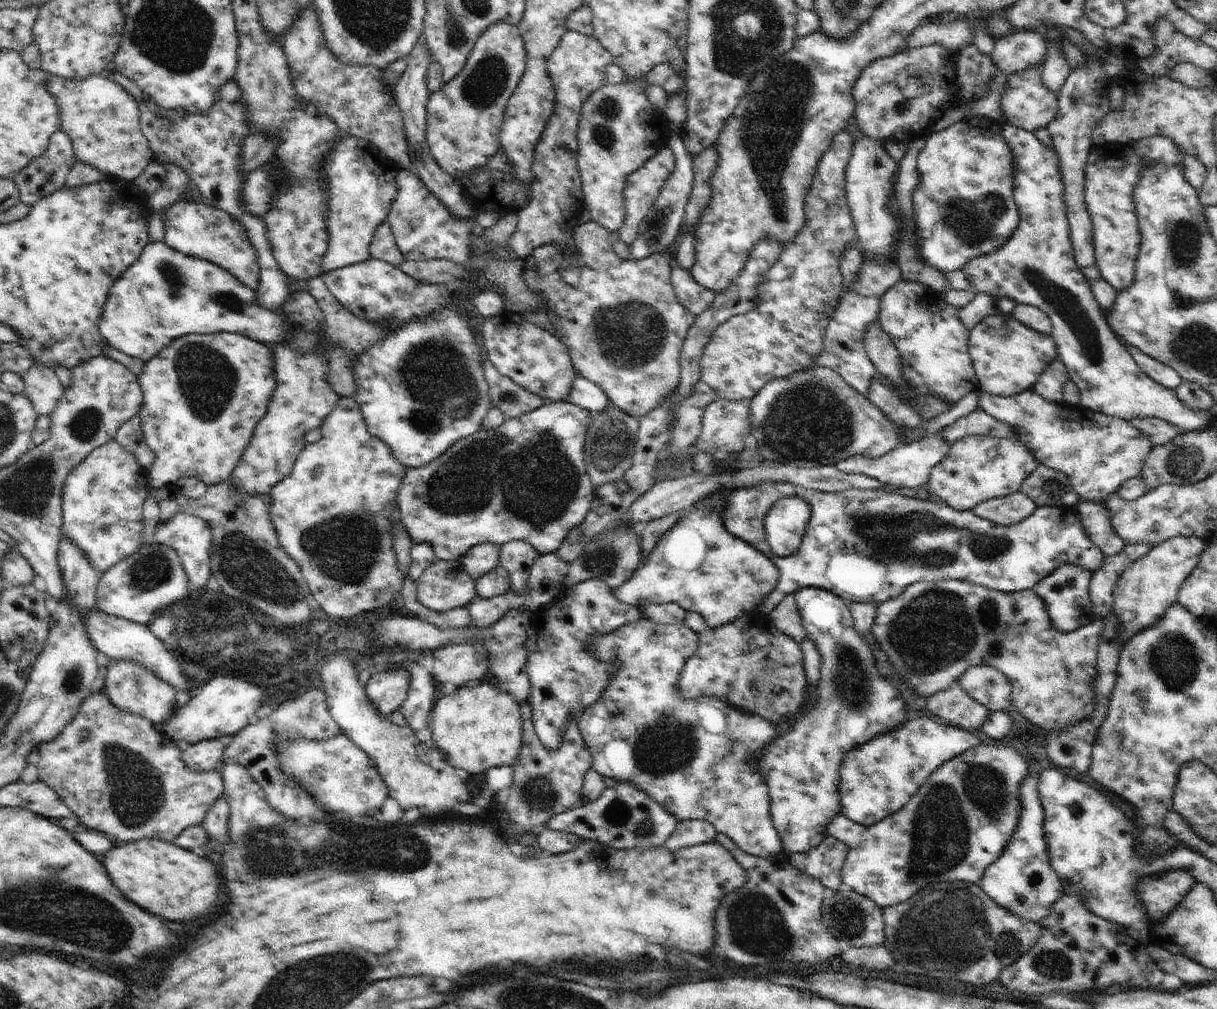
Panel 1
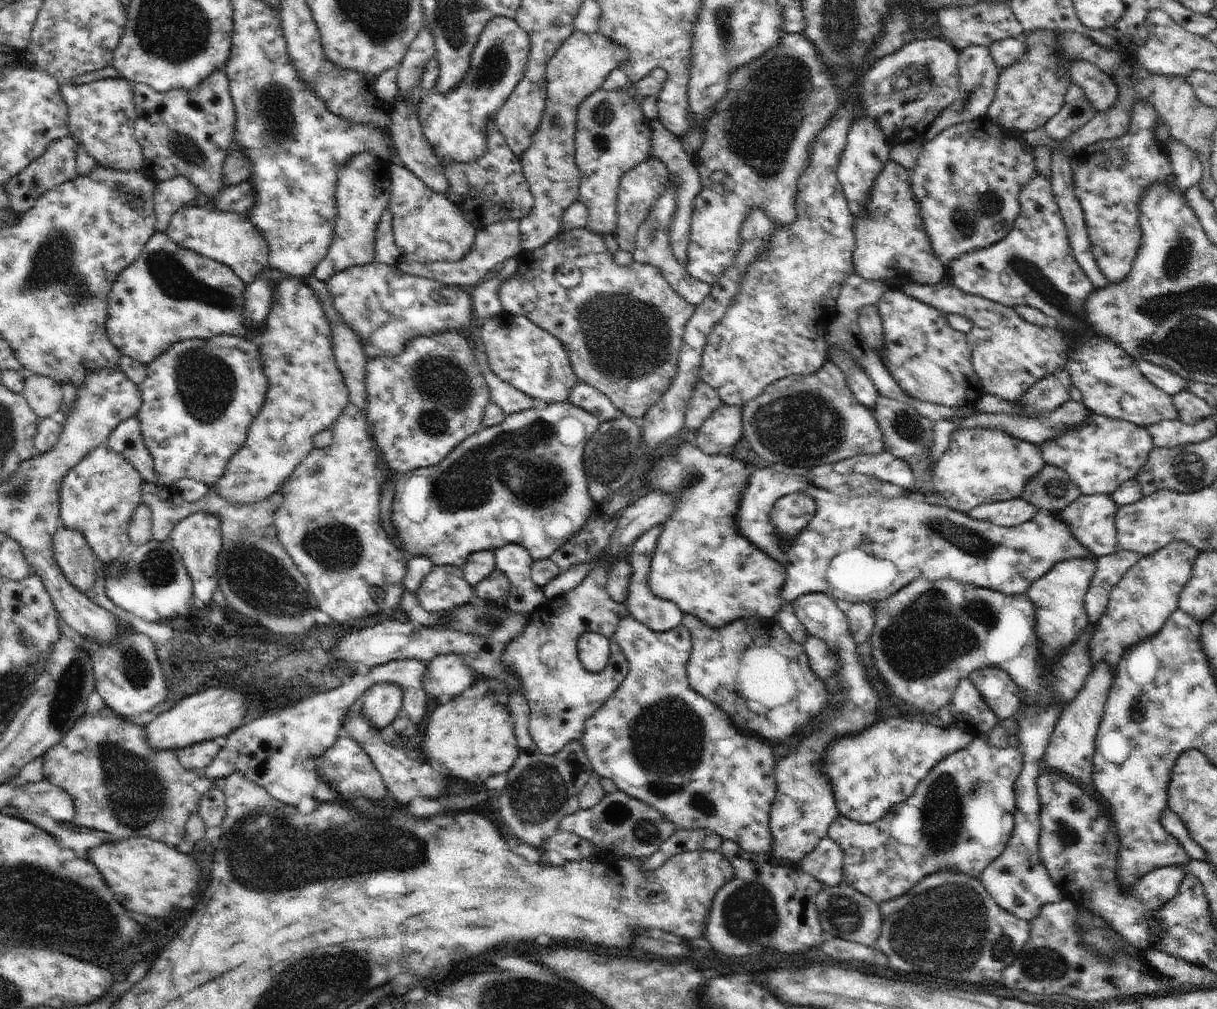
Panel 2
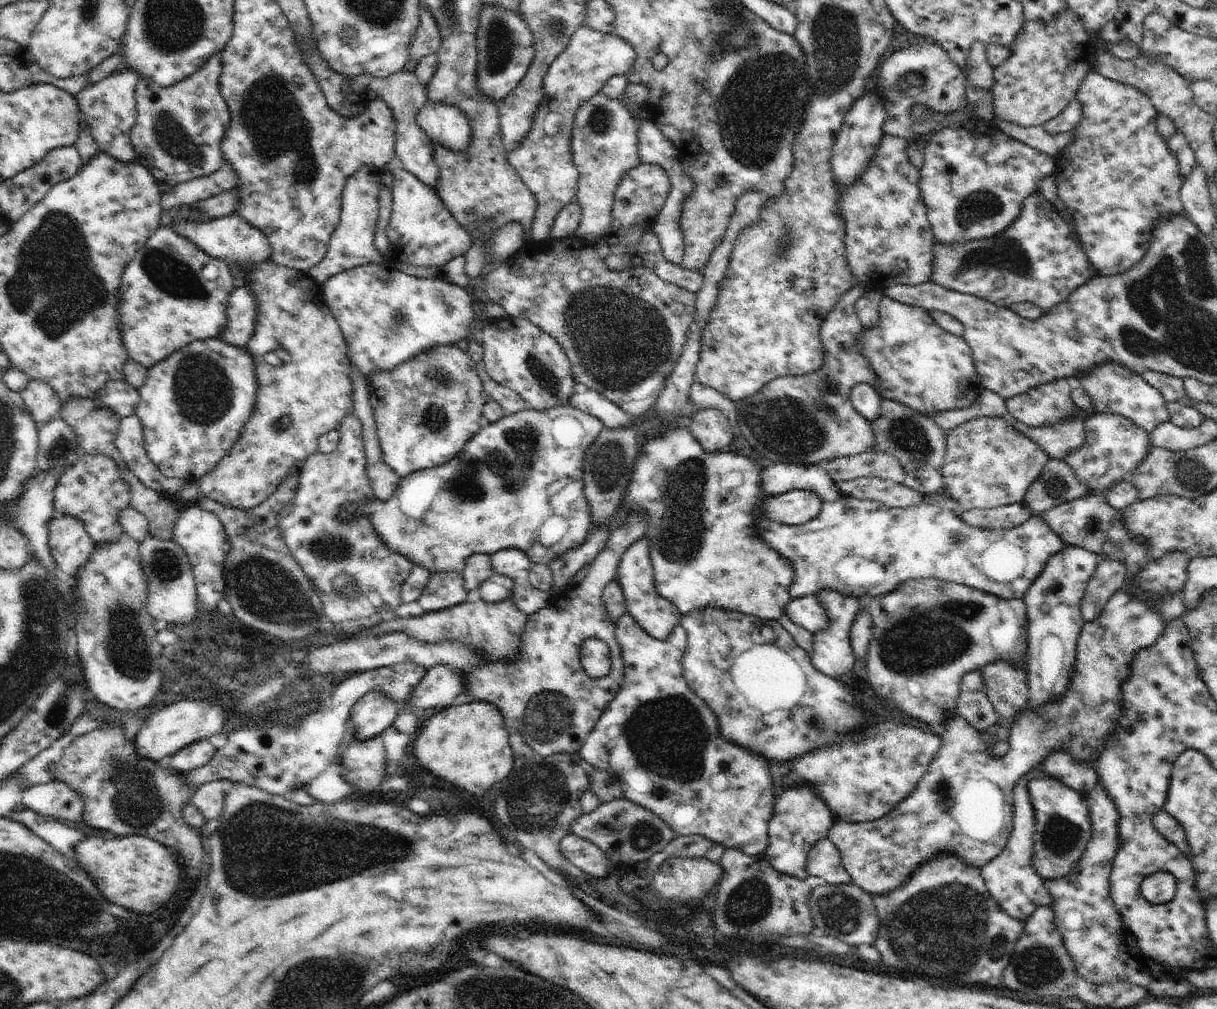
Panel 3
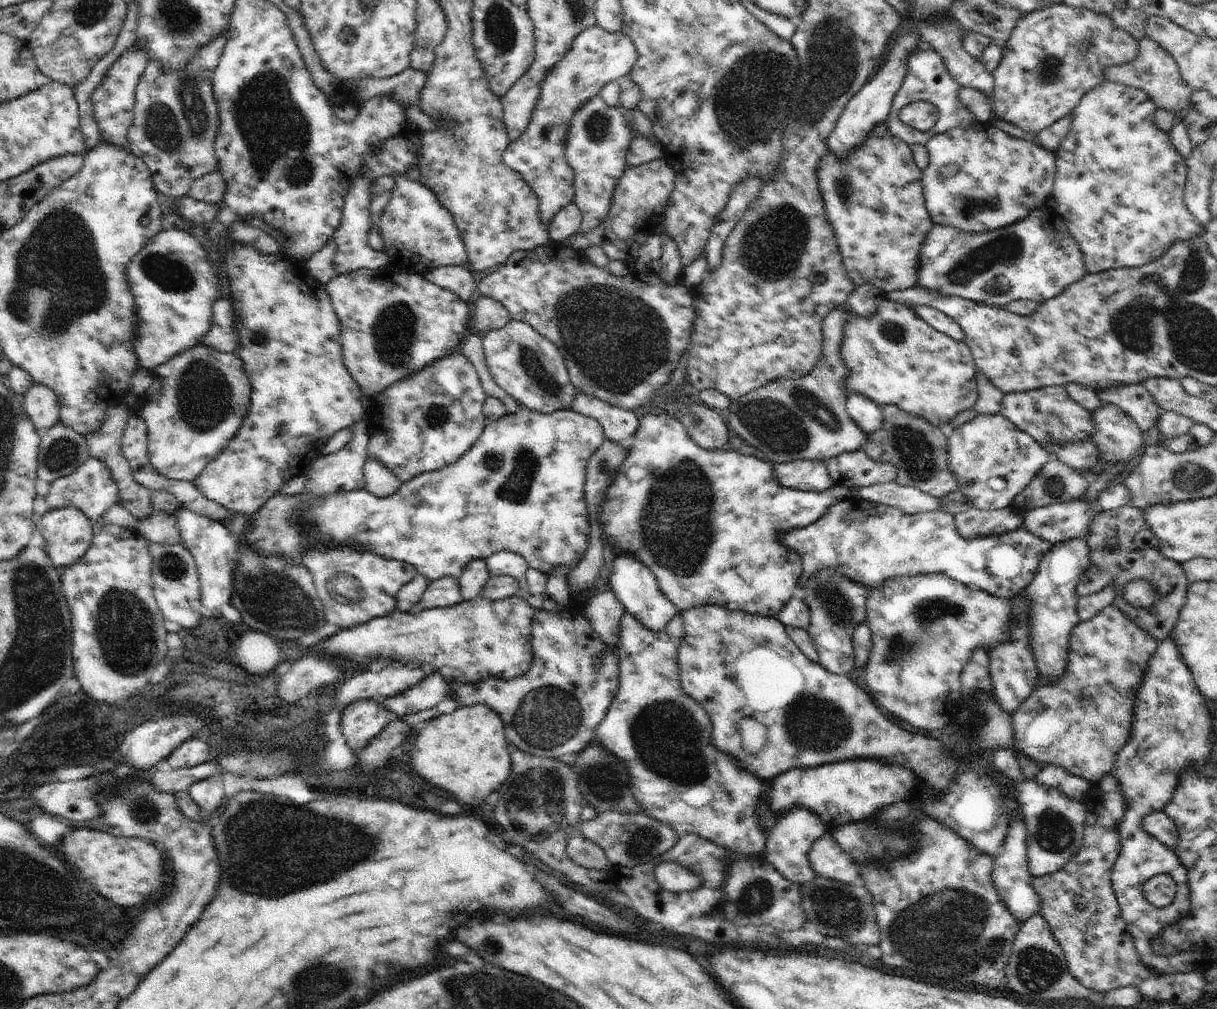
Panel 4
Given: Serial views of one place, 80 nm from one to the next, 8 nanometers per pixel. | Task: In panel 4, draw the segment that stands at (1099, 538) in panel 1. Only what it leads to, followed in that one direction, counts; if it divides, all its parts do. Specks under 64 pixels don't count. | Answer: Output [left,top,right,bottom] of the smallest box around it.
[1021,499,1101,544]

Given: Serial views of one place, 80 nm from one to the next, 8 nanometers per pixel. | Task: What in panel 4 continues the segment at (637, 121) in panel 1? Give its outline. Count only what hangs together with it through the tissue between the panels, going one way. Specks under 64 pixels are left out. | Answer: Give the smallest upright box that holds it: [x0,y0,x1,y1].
[564,96,635,233]

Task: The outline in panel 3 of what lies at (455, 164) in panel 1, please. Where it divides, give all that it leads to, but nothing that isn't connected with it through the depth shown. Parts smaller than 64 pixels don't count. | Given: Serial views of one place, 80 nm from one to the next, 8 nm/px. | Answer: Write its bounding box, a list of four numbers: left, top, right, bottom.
[415,5,535,151]

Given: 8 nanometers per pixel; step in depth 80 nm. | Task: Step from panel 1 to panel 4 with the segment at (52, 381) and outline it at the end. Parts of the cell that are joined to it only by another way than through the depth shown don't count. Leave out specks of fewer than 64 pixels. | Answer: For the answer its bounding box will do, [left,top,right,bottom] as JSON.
[23,383,61,437]

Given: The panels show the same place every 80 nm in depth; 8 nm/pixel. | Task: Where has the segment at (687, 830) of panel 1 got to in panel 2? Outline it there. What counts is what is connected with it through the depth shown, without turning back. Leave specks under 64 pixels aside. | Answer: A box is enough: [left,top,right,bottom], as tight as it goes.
[639,828,723,875]

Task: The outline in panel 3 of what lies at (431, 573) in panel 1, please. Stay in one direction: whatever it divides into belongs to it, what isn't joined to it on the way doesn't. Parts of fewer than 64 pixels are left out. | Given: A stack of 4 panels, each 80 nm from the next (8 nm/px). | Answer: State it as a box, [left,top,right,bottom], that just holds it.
[417,571,466,612]

